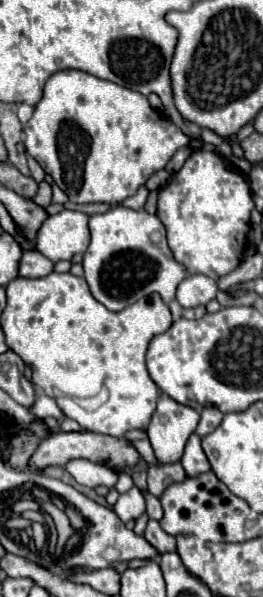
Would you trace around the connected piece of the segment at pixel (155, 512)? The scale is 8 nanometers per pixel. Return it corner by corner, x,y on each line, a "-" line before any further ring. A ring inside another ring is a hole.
142,492
142,494
144,494
144,498
146,498
146,514
148,514
150,518
154,518
154,520
160,520
160,516
162,516
162,508
160,508
158,498
152,496
150,492

